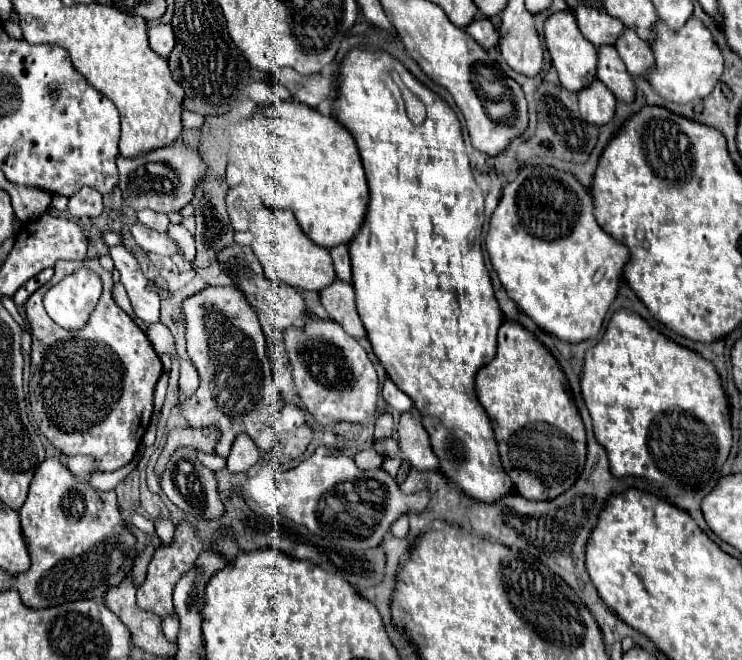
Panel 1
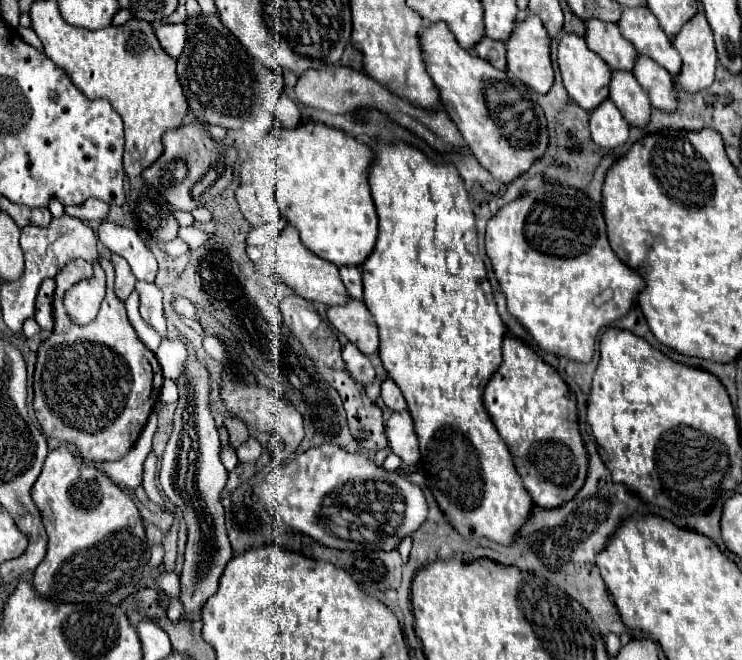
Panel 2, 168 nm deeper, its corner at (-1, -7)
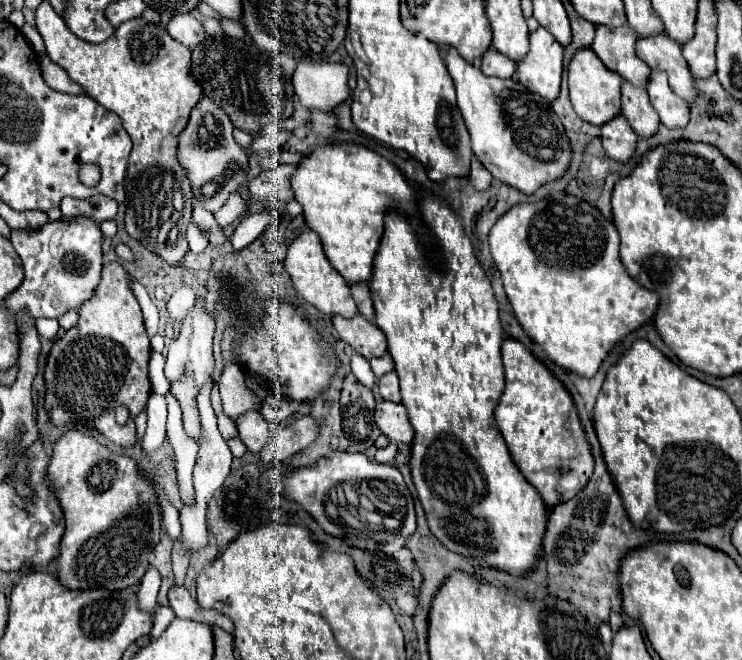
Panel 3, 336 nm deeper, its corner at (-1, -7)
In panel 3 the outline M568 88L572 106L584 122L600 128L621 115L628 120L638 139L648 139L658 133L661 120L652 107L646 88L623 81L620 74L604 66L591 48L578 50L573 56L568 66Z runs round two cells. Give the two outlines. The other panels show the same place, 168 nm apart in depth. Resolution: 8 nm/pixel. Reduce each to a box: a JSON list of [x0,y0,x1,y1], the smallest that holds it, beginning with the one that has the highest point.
[[568,48,623,127],[621,81,661,139]]

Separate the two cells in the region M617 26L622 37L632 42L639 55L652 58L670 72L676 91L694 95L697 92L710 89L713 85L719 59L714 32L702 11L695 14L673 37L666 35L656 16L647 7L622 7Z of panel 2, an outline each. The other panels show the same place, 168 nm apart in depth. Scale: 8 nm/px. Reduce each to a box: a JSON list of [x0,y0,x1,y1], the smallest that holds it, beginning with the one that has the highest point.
[[617,7,682,76],[671,13,719,95]]

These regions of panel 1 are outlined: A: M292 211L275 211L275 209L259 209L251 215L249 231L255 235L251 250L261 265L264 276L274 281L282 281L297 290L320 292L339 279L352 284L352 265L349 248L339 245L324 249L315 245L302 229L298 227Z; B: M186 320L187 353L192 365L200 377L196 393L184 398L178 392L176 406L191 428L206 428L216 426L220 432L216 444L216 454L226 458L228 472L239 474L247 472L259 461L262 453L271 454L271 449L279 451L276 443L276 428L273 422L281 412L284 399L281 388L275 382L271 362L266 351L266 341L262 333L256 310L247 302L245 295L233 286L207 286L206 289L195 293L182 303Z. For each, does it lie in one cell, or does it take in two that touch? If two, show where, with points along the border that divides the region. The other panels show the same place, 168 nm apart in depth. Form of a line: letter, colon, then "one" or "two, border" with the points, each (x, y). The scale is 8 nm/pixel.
A: two, border (330, 250), (328, 253), (338, 278)
B: two, border (261, 453), (245, 434), (240, 433), (234, 439), (226, 457)

